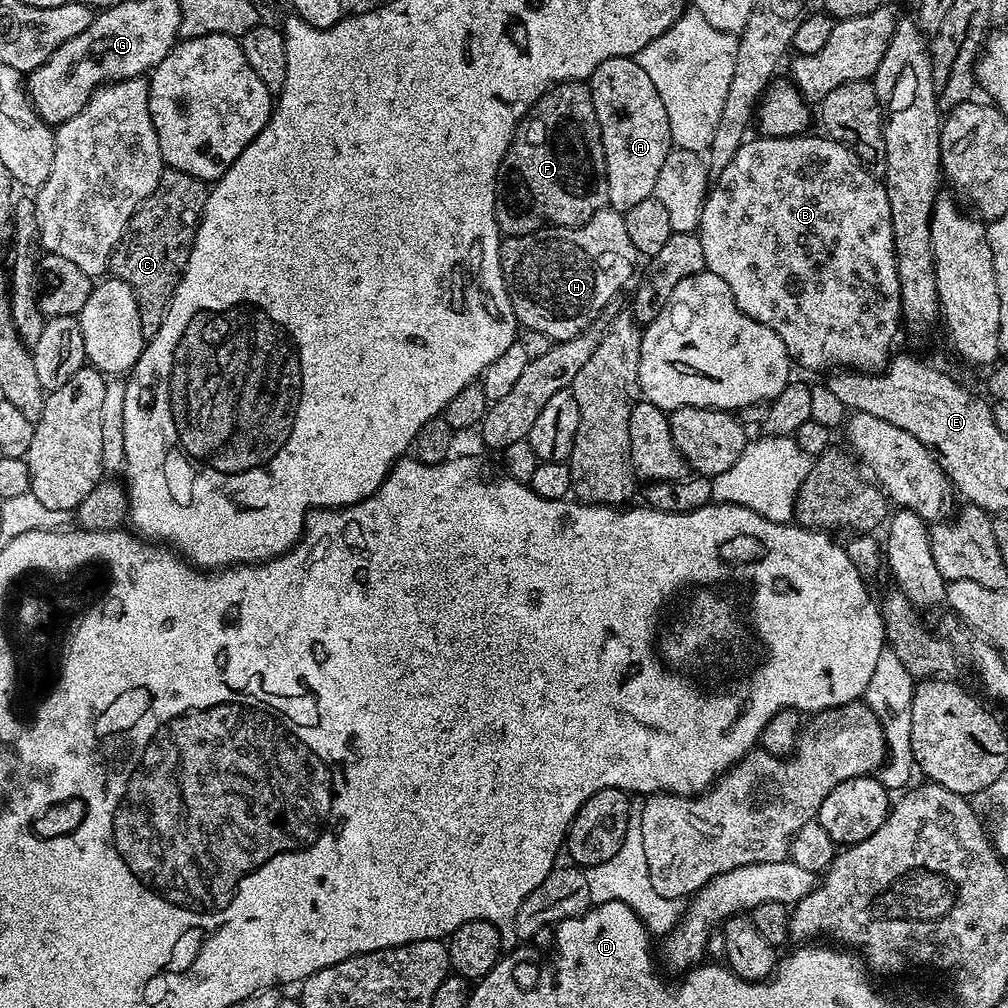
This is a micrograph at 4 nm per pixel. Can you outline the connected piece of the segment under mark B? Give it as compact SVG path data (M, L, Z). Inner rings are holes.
M801 134L799 136L760 136L752 140L745 139L730 164L722 171L720 177L714 180L708 192L708 197L702 210L702 218L698 235L702 242L705 269L711 275L722 278L726 282L728 293L734 302L750 318L762 322L786 346L789 357L796 360L804 368L812 372L829 370L855 370L858 372L878 372L887 365L893 355L892 343L896 340L896 328L901 327L900 314L900 287L898 286L898 270L896 269L896 251L892 237L892 223L890 222L890 202L883 183L871 176L869 169L856 159L845 144L827 135L812 136Z

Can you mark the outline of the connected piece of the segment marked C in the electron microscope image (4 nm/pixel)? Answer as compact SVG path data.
M168 168L158 178L155 190L140 203L120 243L112 251L108 263L111 275L128 283L136 295L141 332L145 338L158 334L168 303L180 285L209 191L205 181L177 168Z

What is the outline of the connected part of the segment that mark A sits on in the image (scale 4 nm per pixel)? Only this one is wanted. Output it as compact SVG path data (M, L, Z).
M615 56L606 59L594 70L590 87L604 147L608 179L607 207L622 214L630 210L630 206L654 195L658 170L662 170L666 154L674 147L670 118L666 118L666 106L662 106L662 97L654 82L650 82L646 70L642 70L636 58Z

